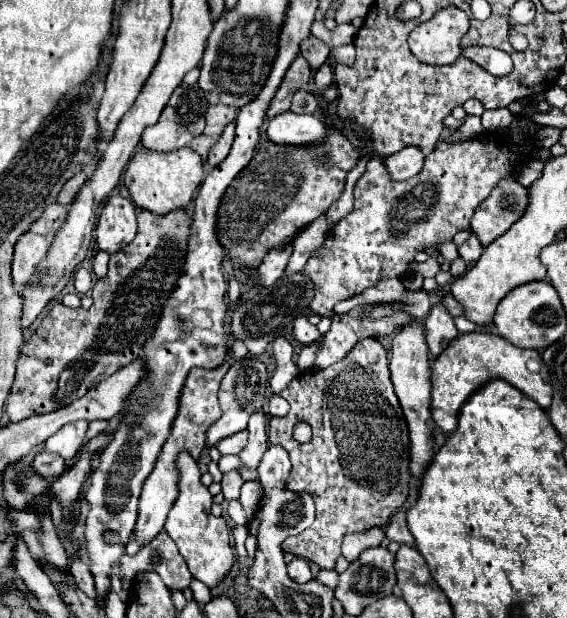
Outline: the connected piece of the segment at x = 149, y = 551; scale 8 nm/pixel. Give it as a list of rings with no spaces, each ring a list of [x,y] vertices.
[[[165,530],[161,532],[161,536],[151,540],[151,544],[143,544],[143,548],[135,556],[125,554],[119,560],[119,568],[123,590],[131,588],[135,574],[147,570],[157,572],[171,590],[185,590],[193,580],[185,566],[185,560],[179,556],[179,550],[175,548],[175,542],[167,536]]]

